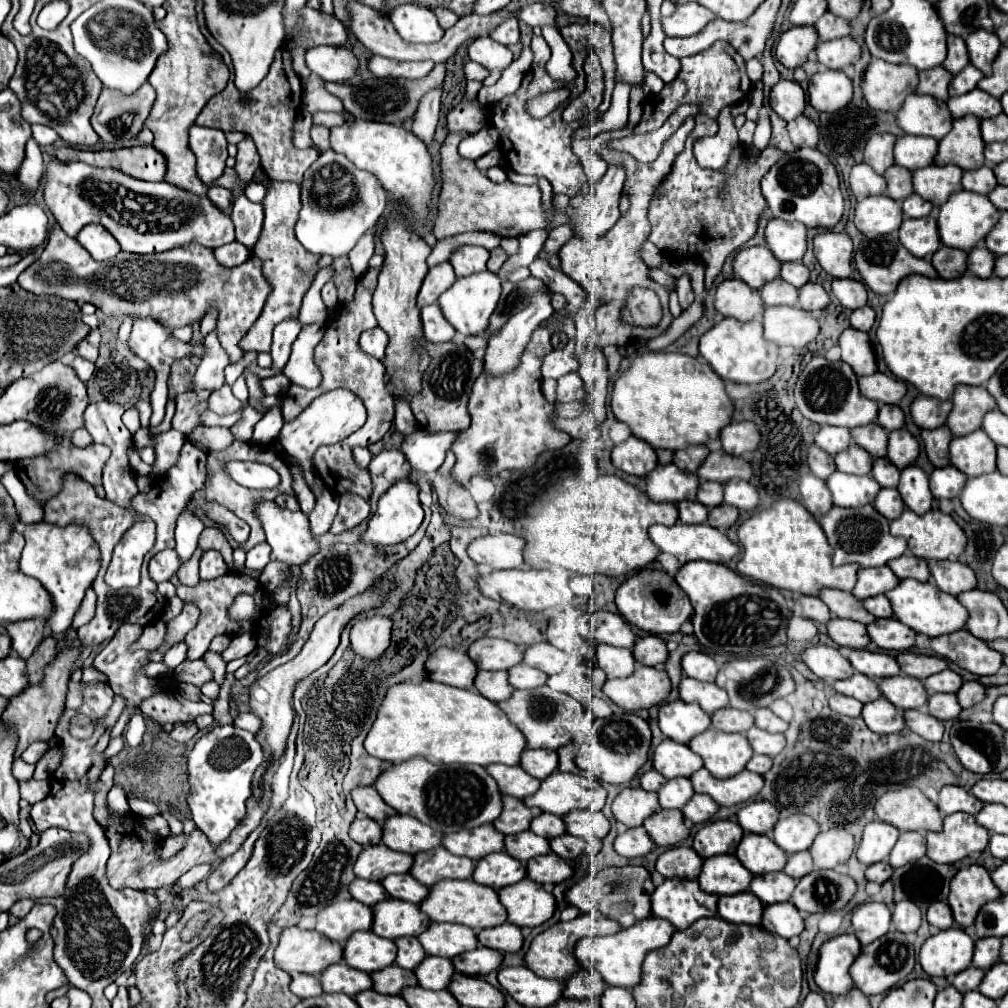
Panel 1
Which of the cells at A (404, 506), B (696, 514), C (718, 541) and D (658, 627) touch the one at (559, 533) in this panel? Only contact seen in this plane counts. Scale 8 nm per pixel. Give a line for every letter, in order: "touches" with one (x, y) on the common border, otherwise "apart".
A: apart
B: touches (678, 512)
C: touches (657, 524)
D: touches (638, 570)

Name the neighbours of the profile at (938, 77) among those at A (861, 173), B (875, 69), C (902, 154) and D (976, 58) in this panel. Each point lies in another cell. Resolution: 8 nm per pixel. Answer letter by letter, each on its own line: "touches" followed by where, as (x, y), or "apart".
A: apart
B: touches (918, 81)
C: apart
D: apart

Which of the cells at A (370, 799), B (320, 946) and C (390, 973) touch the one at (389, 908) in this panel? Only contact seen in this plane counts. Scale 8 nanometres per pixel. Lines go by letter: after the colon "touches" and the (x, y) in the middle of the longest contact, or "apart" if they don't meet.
A: apart
B: apart
C: apart

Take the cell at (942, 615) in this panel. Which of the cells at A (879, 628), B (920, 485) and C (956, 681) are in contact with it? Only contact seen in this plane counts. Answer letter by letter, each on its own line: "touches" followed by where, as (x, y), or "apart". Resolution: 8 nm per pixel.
A: touches (905, 624)
B: apart
C: apart

